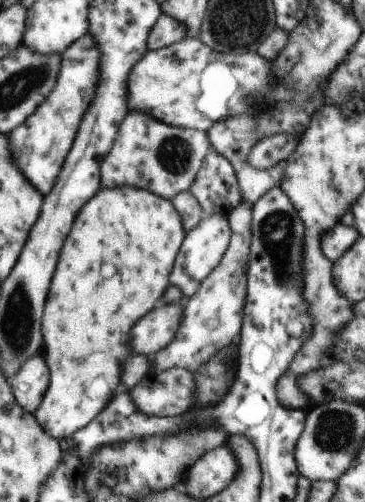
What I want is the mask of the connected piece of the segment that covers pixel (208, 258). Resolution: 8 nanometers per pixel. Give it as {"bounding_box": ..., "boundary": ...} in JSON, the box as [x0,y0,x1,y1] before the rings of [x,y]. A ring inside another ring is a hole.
{"bounding_box":[171,214,232,296],"boundary":[[[220,214],[203,216],[199,224],[186,233],[183,239],[175,260],[175,268],[171,272],[171,284],[178,286],[184,296],[193,296],[203,279],[221,262],[231,235],[232,230],[227,216]]]}

